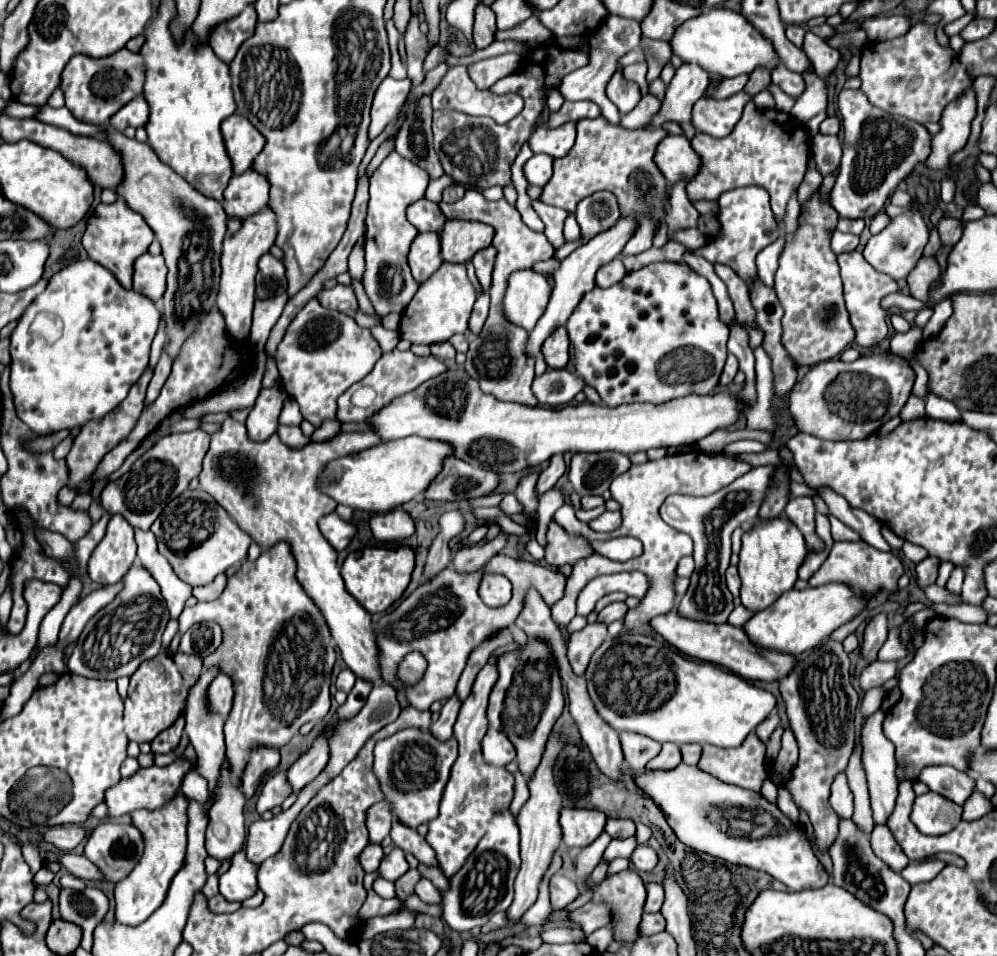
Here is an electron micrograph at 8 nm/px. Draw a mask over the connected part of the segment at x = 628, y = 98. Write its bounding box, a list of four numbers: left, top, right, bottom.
[607,67,641,115]

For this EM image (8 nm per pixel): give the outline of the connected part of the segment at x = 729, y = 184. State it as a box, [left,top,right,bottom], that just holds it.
[685,103,811,221]

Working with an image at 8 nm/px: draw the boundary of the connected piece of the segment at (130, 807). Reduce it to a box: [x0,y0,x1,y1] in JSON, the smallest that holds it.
[105,757,195,817]

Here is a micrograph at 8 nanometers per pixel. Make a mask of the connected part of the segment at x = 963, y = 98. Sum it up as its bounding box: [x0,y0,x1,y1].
[927,85,977,171]

